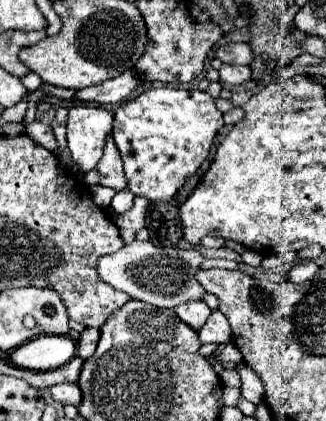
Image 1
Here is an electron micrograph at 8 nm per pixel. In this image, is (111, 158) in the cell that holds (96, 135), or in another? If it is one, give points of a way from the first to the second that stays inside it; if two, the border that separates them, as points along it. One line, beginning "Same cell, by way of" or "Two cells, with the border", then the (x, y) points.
Two cells, with the border (97, 168), (98, 162), (102, 159), (107, 139), (109, 138), (109, 135), (111, 135)

